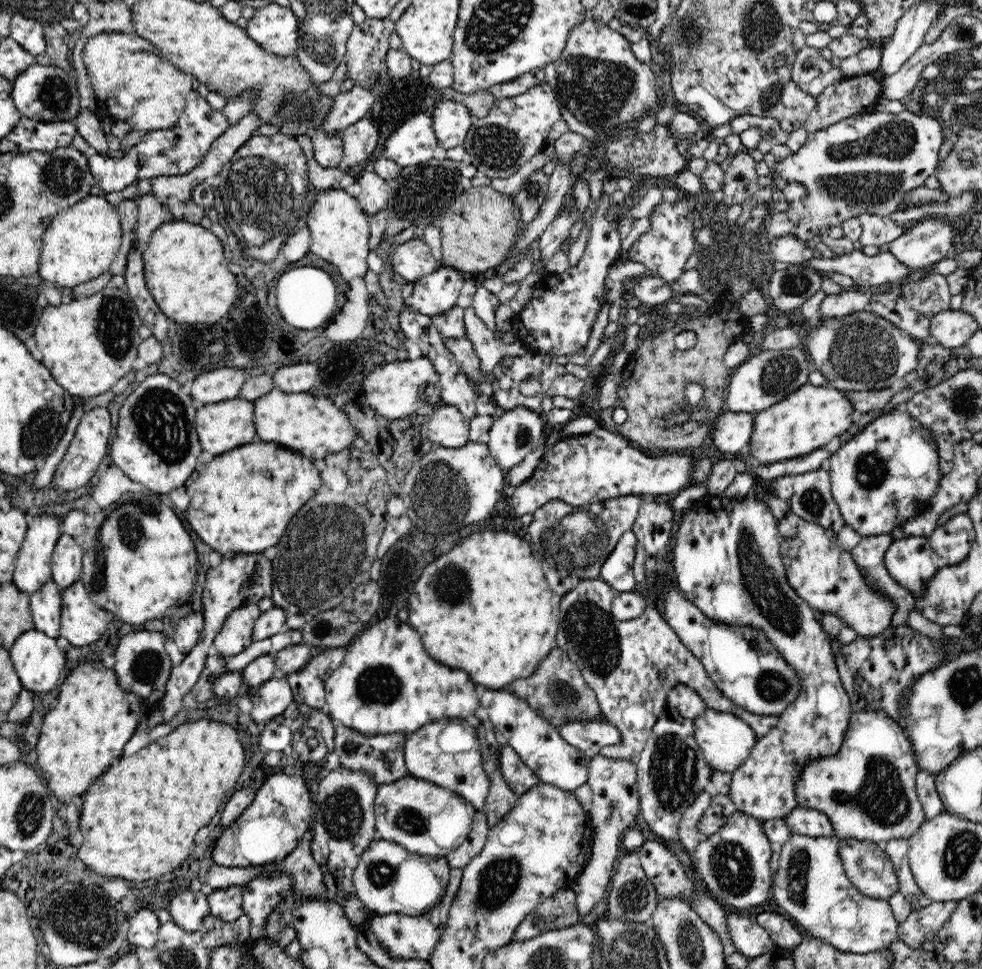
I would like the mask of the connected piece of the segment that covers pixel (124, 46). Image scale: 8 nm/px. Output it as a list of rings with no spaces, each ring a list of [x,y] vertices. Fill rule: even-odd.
[[[104,32],[102,34],[92,36],[88,39],[88,42],[85,44],[81,53],[81,58],[84,61],[85,68],[87,69],[87,74],[90,78],[90,81],[92,82],[95,96],[97,97],[97,100],[101,100],[102,102],[104,102],[105,110],[107,110],[112,120],[123,120],[131,126],[131,130],[140,130],[143,132],[174,128],[174,126],[176,126],[176,122],[178,122],[178,118],[182,114],[182,110],[184,110],[184,107],[186,106],[187,96],[193,91],[193,76],[190,73],[180,70],[171,62],[163,60],[156,50],[155,46],[150,41],[142,38],[142,36],[138,36],[135,32],[132,34]]]

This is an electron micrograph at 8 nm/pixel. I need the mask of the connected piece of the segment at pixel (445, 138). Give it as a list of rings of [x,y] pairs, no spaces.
[[[454,100],[440,102],[434,108],[432,117],[438,146],[444,150],[463,146],[473,117],[466,105]]]

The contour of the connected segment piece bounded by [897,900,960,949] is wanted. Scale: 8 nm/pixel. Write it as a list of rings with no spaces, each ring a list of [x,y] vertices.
[[[934,901],[923,909],[914,909],[906,922],[899,924],[897,937],[908,947],[922,949],[923,940],[932,940],[950,919],[959,901]]]

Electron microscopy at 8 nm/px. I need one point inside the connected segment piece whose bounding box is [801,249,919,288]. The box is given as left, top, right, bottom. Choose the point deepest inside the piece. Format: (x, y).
(873, 271)

